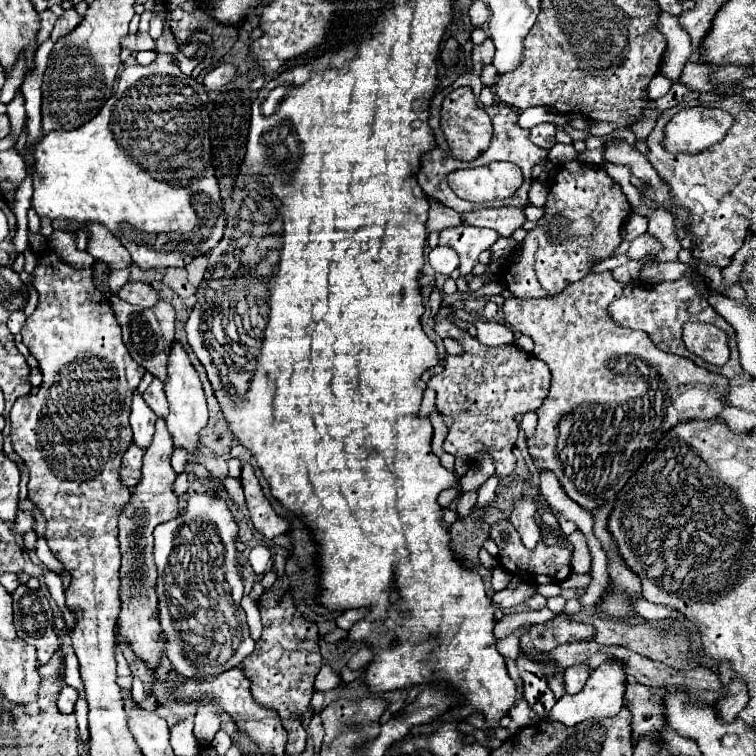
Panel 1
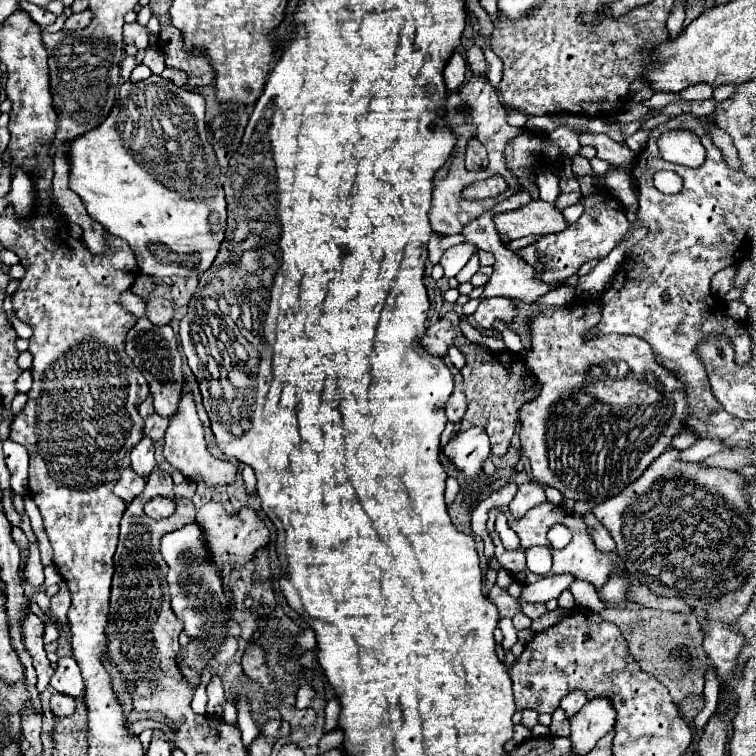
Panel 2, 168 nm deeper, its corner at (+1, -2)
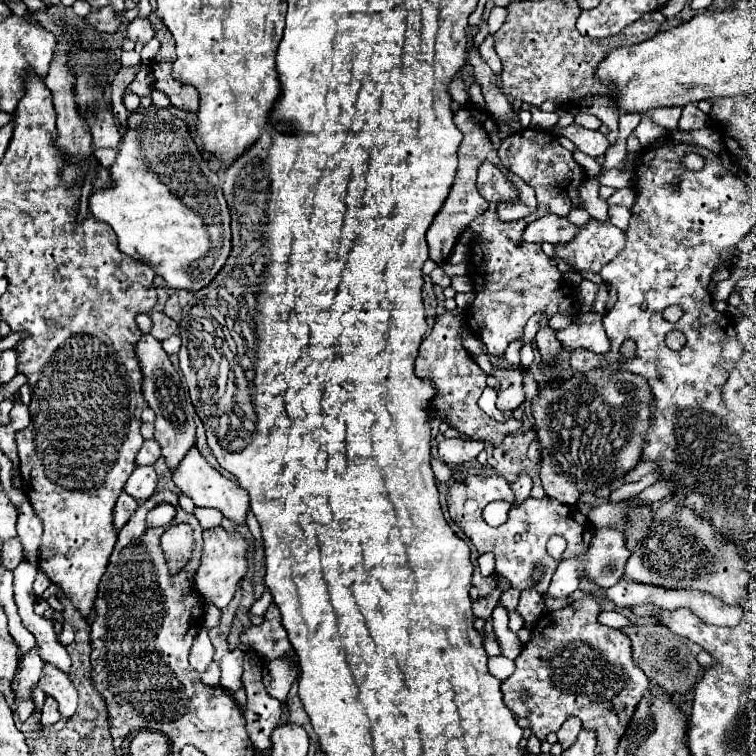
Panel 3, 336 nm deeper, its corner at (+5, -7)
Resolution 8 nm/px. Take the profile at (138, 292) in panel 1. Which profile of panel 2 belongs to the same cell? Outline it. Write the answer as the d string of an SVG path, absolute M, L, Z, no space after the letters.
M151 296L151 298L147 300L147 318L149 318L155 326L171 324L171 320L173 320L173 306L171 306L171 302L165 300L165 298Z

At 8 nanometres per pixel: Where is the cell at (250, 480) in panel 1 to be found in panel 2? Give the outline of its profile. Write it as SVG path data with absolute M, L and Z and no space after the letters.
M209 502L197 512L197 526L201 526L205 534L205 546L209 550L211 562L217 566L219 572L229 570L243 570L247 562L253 560L255 552L269 542L269 530L259 520L259 516L251 508L241 508L237 515L231 515L223 509L220 503Z

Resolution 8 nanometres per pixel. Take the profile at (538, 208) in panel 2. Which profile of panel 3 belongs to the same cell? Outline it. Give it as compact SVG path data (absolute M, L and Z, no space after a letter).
M545 215L537 221L531 221L525 231L523 231L523 239L529 243L567 243L575 237L577 233L577 225L573 225L571 221L567 221L565 217L559 215Z

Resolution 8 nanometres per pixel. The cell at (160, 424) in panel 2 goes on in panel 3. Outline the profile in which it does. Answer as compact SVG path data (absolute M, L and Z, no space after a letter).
M145 439L143 447L137 453L135 463L137 465L153 465L159 459L159 455L161 455L161 447L157 445L157 441L155 439Z

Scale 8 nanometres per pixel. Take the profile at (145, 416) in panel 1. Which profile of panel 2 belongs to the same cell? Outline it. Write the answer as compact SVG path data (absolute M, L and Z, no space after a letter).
M143 436L141 442L131 452L131 468L141 478L147 478L153 472L155 466L157 466L157 462L155 462L155 446L153 446L153 442L149 442L149 438Z

